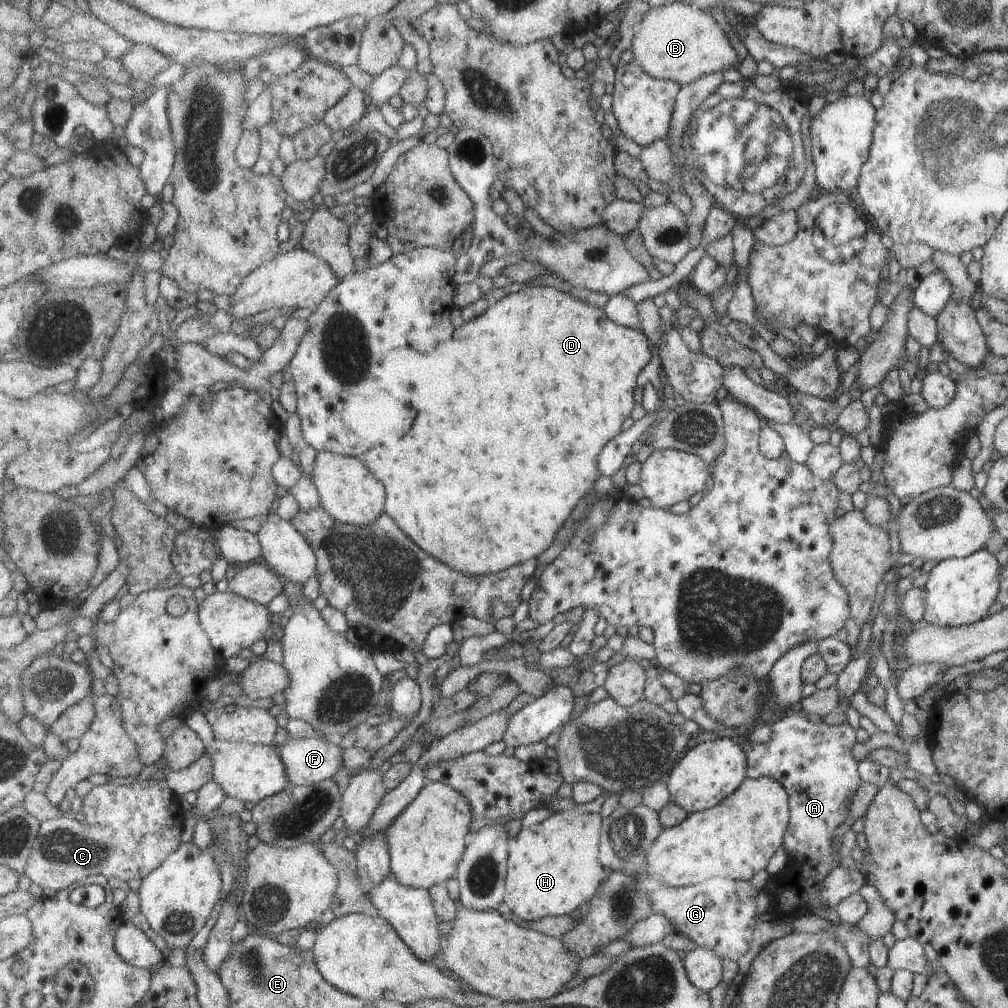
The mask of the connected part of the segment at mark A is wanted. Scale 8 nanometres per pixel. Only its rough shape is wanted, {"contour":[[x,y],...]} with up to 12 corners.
{"contour":[[804,713],[741,738],[747,778],[789,794],[774,916],[827,909],[832,834],[863,784],[848,722]]}

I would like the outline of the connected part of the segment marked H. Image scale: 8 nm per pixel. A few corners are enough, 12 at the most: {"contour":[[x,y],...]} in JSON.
{"contour":[[582,805],[511,840],[508,896],[533,923],[589,905],[612,868]]}

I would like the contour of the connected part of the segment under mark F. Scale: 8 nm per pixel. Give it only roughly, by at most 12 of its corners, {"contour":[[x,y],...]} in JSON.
{"contour":[[288,736],[279,753],[295,785],[333,779],[345,749],[320,737]]}

